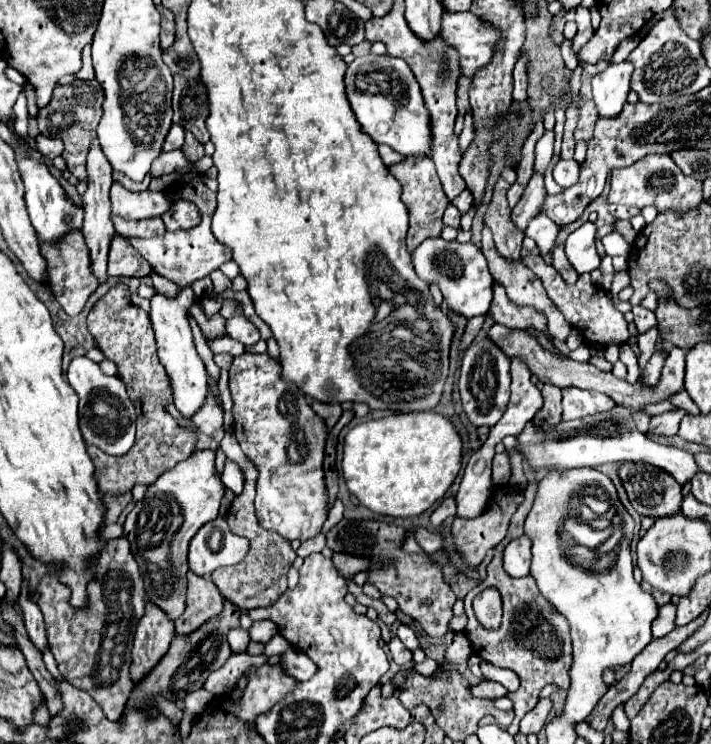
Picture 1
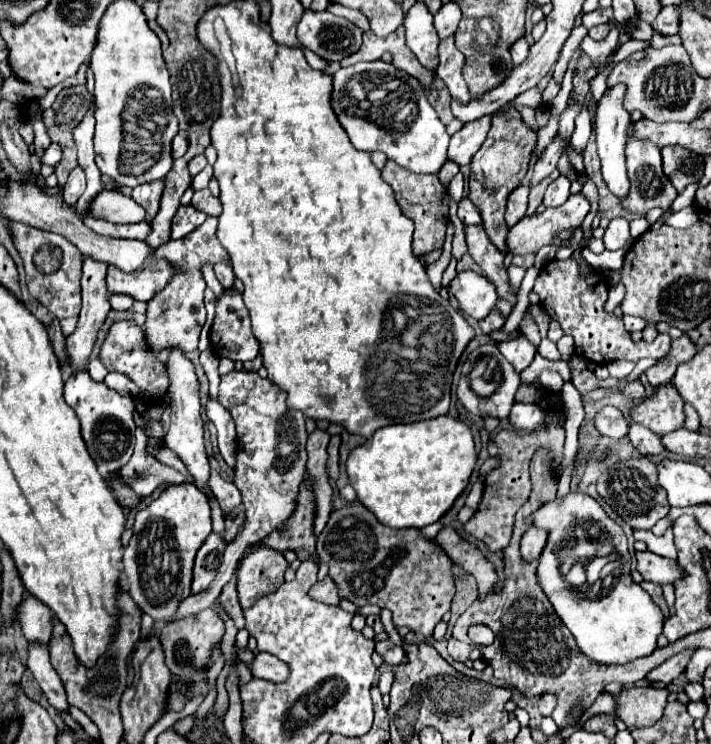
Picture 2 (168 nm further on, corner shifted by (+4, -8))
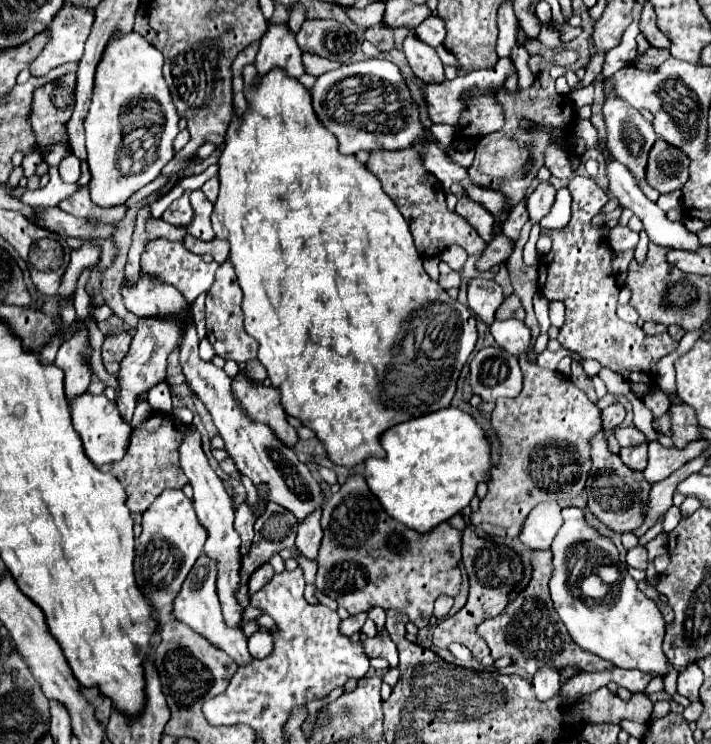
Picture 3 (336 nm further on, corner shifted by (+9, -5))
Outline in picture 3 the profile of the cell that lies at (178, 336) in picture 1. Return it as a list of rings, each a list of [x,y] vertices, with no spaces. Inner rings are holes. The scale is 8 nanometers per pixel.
[[[190,427],[190,431],[180,431],[184,445],[180,445],[180,467],[182,471],[188,475],[190,485],[194,489],[194,509],[196,509],[196,517],[200,521],[200,525],[208,531],[208,539],[204,543],[204,555],[208,559],[212,559],[216,563],[218,569],[218,581],[216,581],[216,593],[222,605],[222,614],[224,621],[228,623],[228,627],[238,627],[242,623],[242,605],[236,599],[238,587],[240,587],[240,563],[242,563],[242,555],[240,555],[240,535],[234,529],[234,507],[232,507],[232,499],[226,493],[226,487],[222,483],[222,479],[210,469],[208,459],[202,451],[202,443],[200,443],[200,433],[196,431],[196,427]]]

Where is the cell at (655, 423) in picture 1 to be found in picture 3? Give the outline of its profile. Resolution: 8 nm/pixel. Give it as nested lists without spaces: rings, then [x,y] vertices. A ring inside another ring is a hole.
[[[636,445],[636,447],[624,447],[620,449],[620,459],[626,467],[632,471],[644,471],[646,467],[646,447],[648,445]]]

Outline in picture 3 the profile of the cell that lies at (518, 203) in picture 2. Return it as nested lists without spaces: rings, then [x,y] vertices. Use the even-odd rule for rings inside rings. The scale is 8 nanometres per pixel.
[[[520,201],[516,207],[512,207],[512,215],[508,215],[508,223],[504,223],[504,235],[510,237],[512,241],[518,241],[520,231],[524,227],[524,223],[528,221],[528,213],[524,207],[524,201]]]

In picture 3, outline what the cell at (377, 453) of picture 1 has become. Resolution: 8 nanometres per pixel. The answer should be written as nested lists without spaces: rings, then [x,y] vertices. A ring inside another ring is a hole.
[[[458,407],[438,409],[424,417],[394,425],[382,435],[382,447],[386,451],[386,459],[372,457],[364,461],[362,471],[368,479],[368,487],[372,487],[372,493],[380,499],[380,503],[384,503],[384,509],[392,515],[392,519],[420,533],[430,533],[442,521],[448,521],[452,515],[468,507],[476,495],[478,483],[486,483],[490,479],[492,461],[488,435],[472,415],[460,411]]]

